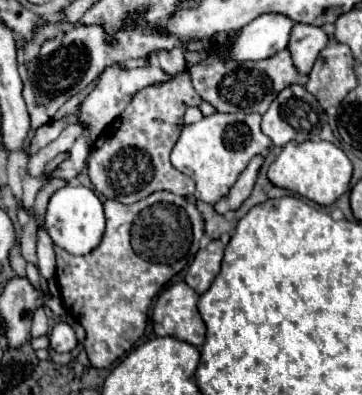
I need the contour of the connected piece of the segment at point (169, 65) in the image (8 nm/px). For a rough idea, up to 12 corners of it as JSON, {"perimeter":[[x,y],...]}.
{"perimeter":[[182,51],[158,53],[160,67],[170,73],[182,73],[186,69]]}

